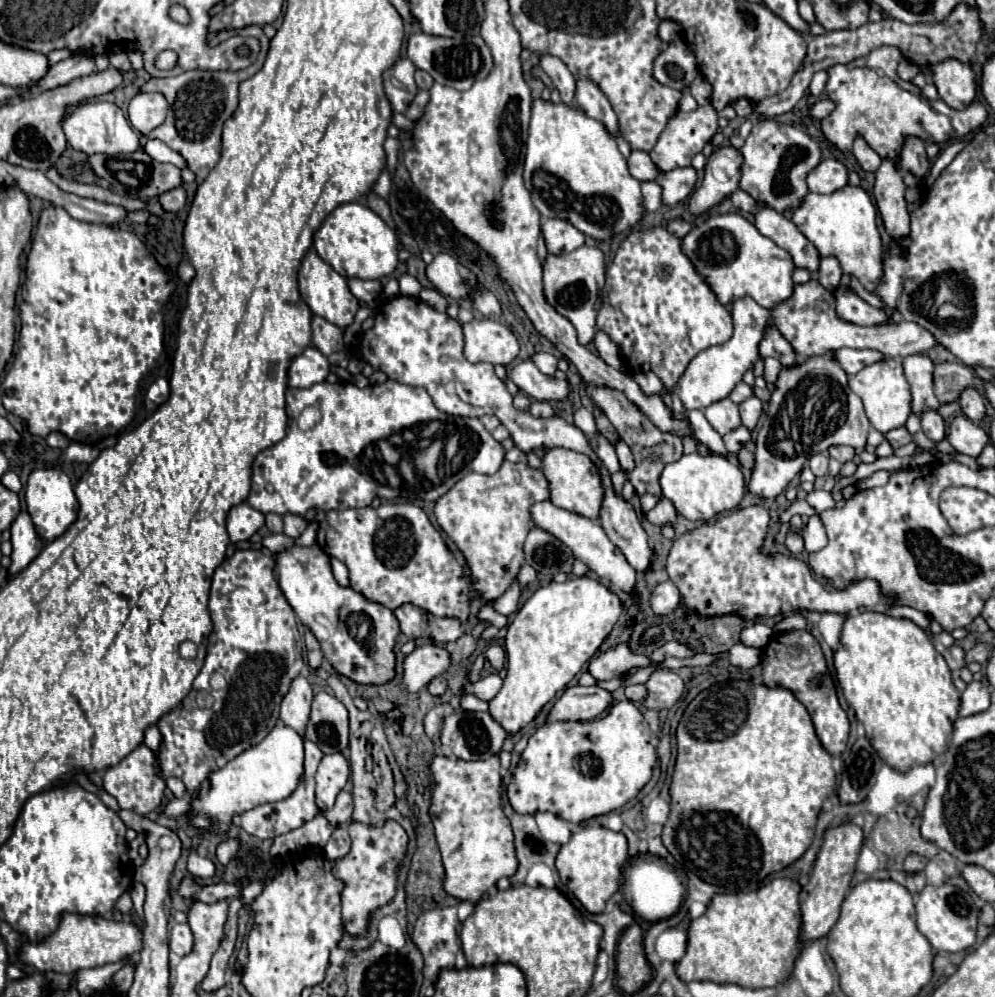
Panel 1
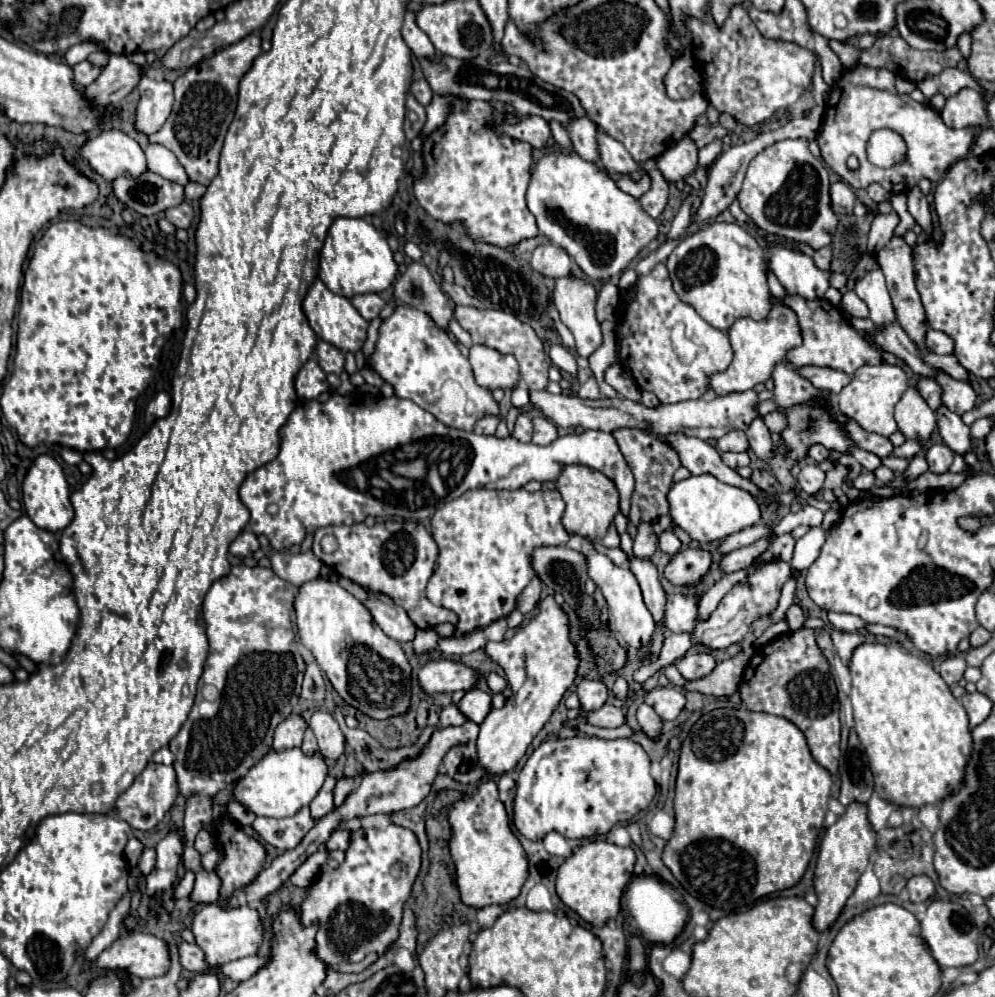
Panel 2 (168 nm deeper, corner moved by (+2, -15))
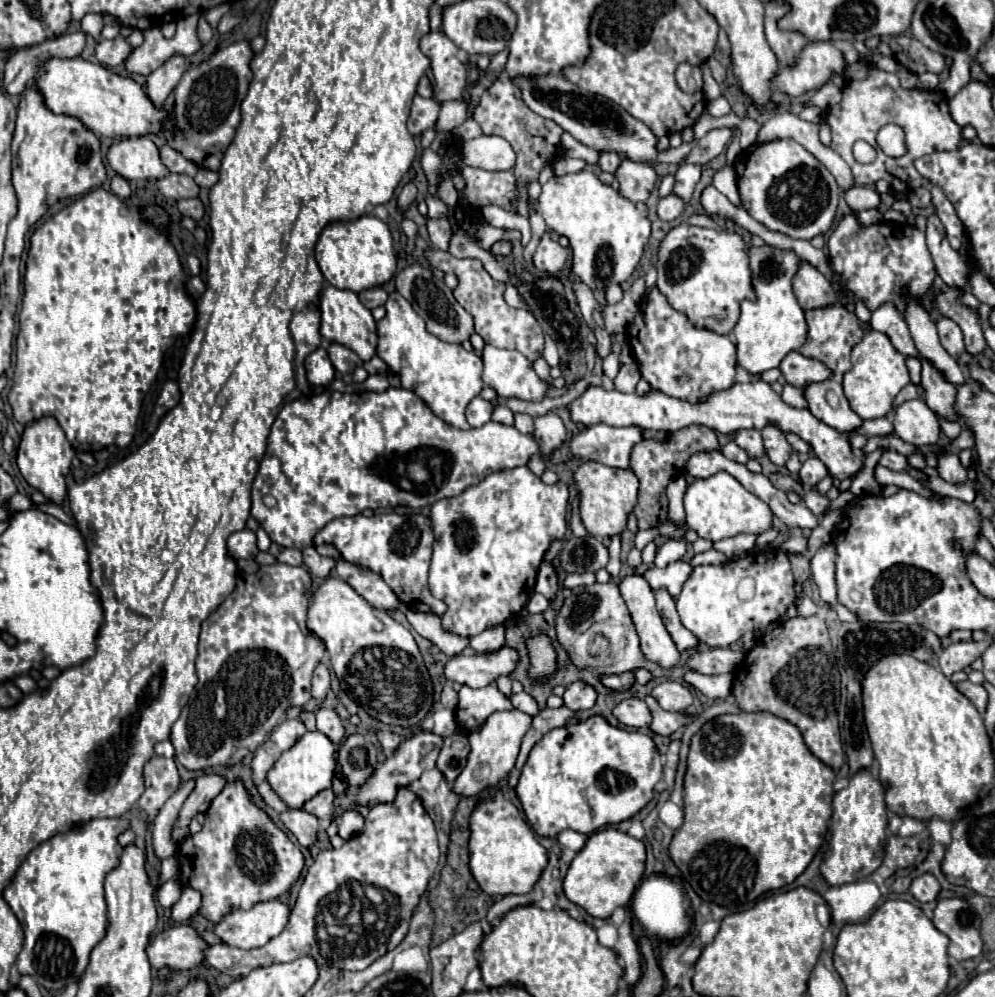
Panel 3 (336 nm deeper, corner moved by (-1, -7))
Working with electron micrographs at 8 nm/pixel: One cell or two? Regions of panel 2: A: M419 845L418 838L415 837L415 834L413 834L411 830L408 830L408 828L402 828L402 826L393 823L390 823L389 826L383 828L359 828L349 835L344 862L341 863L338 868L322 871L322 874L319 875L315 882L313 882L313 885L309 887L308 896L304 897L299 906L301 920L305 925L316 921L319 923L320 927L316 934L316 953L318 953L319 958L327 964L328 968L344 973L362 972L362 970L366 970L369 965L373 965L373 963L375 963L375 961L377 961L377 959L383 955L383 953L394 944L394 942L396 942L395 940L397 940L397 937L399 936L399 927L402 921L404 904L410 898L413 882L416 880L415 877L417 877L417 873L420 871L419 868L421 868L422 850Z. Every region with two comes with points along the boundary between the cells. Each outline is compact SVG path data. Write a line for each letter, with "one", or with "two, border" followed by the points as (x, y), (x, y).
A: one

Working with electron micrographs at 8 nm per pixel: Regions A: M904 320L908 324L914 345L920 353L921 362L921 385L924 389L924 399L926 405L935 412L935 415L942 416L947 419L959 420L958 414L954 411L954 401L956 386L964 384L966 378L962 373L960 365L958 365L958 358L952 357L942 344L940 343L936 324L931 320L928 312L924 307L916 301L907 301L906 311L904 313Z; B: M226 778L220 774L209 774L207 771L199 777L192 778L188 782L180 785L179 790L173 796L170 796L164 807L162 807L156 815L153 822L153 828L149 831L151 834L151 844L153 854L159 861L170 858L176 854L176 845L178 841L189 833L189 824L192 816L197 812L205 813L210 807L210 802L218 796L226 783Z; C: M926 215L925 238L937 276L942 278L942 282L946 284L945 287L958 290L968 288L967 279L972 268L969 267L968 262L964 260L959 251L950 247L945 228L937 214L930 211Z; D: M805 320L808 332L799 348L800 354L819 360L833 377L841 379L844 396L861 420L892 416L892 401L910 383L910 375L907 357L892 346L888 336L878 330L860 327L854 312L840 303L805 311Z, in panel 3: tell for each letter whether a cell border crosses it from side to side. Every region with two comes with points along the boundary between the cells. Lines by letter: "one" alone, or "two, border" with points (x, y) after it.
A: two, border (920, 357), (924, 356), (928, 359), (955, 386)
B: two, border (194, 778), (194, 785), (171, 826), (171, 840), (175, 846)
C: one
D: two, border (866, 329), (850, 349), (849, 361), (851, 367), (841, 378)

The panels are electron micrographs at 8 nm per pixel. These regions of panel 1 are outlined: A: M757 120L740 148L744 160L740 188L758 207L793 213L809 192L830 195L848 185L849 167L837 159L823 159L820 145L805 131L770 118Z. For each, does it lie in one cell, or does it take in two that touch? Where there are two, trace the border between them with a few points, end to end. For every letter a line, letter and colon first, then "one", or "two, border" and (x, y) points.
A: two, border (823, 159), (806, 177), (806, 183), (810, 191)

